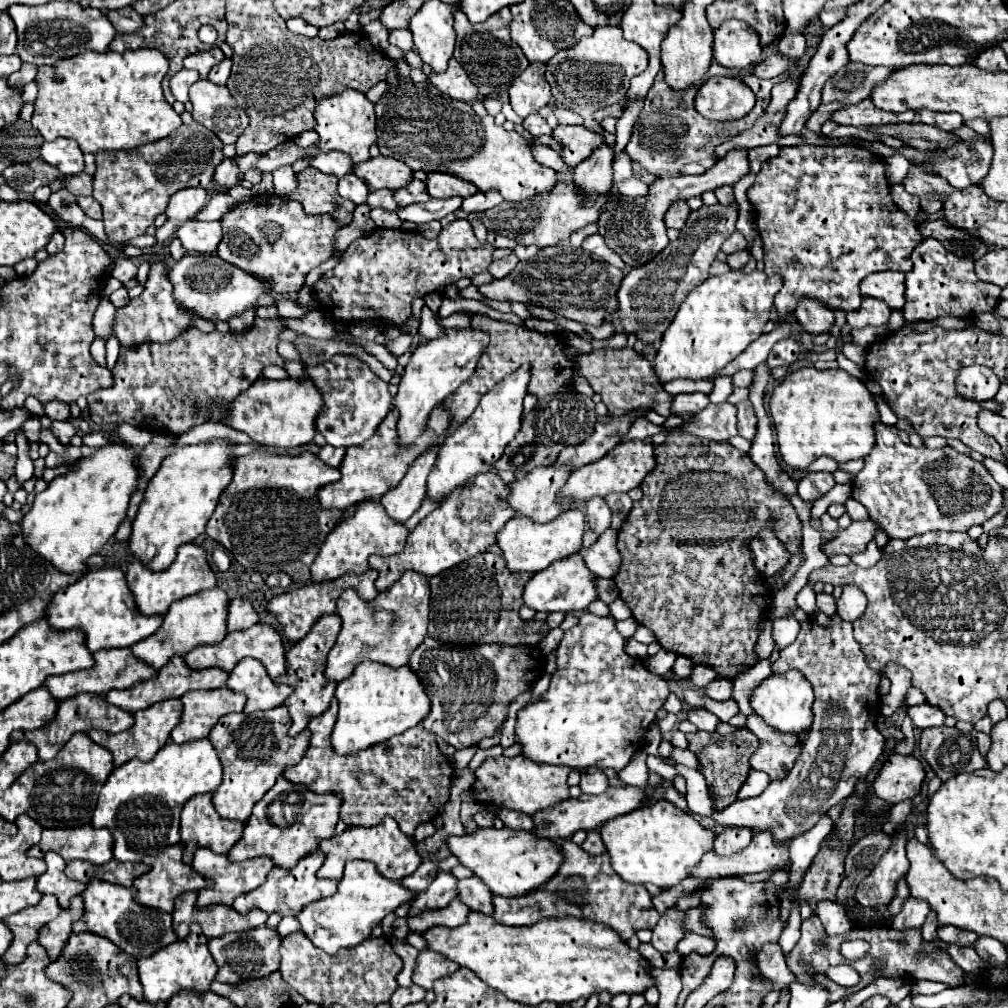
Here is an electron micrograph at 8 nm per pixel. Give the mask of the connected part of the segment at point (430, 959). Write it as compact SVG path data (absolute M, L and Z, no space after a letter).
M422 950L418 954L418 960L416 960L416 968L414 968L414 984L426 988L426 990L432 990L432 984L434 980L446 976L446 974L452 974L454 970L458 970L460 966L450 962L448 958L444 958L442 954L438 952L432 952L432 950Z

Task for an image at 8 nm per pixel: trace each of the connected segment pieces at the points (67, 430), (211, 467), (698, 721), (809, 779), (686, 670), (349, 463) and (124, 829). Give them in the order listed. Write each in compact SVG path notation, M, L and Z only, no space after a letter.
M54 420L50 428L52 428L52 432L58 436L58 440L60 440L62 444L68 444L70 438L76 434L76 428L72 426L70 420Z
M210 440L194 446L184 446L172 452L162 460L160 470L150 478L144 498L140 502L138 514L132 522L132 534L128 538L128 552L150 570L166 570L174 558L176 548L194 542L196 536L204 532L208 518L212 516L218 496L232 480L230 454L232 442L228 440Z
M690 708L686 712L688 716L688 722L692 722L698 730L704 730L704 732L714 732L716 724L718 724L718 718L714 718L714 714L710 714L708 710L702 710L702 708Z
M838 614L832 616L832 626L830 628L822 628L818 626L812 618L808 618L802 628L798 638L780 650L778 658L772 664L774 674L782 674L786 670L800 670L808 682L814 688L814 722L812 722L812 730L808 734L808 740L804 742L804 750L798 756L794 768L790 770L790 774L784 780L774 780L768 784L768 788L754 796L754 798L746 798L746 800L736 800L734 804L730 804L728 808L724 808L722 812L716 812L714 808L710 808L708 796L706 796L706 784L702 780L700 770L678 764L672 760L672 766L676 768L676 772L680 776L686 778L686 802L688 808L700 816L708 816L714 822L722 824L722 826L748 826L752 830L758 832L766 832L770 830L774 834L774 842L788 842L800 834L804 834L806 830L810 830L824 814L830 806L838 804L842 798L848 798L856 784L872 770L874 762L878 760L878 756L882 754L882 746L884 746L884 736L876 730L876 692L878 692L878 682L880 682L880 672L868 668L866 658L862 658L862 650L856 642L856 638L852 636L852 624L840 620Z
M678 655L674 662L674 673L680 678L688 679L690 678L692 664L694 664L694 662L690 662L690 658L687 656Z
M390 410L390 414L382 420L382 424L378 426L372 438L368 438L362 446L352 446L350 450L346 450L346 456L340 466L342 478L318 490L318 500L322 508L346 510L348 506L354 506L368 498L380 498L404 478L408 466L424 452L424 448L404 448L404 450L398 448L396 420L398 420L398 414Z
M208 738L192 740L184 744L168 742L156 752L156 758L152 758L150 762L128 760L126 764L112 770L112 774L104 782L102 792L98 796L98 804L92 816L92 826L108 828L110 834L114 834L114 858L118 862L140 862L144 856L154 856L162 852L166 846L178 844L180 842L180 834L178 834L180 810L184 802L196 794L214 792L220 782L222 782L222 764Z

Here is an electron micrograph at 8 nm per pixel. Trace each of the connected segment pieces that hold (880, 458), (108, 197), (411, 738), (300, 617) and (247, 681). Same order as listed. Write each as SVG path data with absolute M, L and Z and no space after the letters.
M874 424L876 444L864 458L864 468L852 482L852 498L862 502L870 518L890 538L908 540L928 530L966 532L974 524L984 524L1004 506L1004 490L994 482L988 468L950 446L928 450L902 440L896 426Z
M200 122L182 124L170 138L162 138L162 142L150 142L142 146L142 150L100 150L96 154L96 174L94 174L94 198L104 208L104 226L110 244L126 246L132 238L146 234L146 228L154 224L158 214L164 214L168 206L168 198L182 188L188 186L202 186L208 188L212 184L214 168L224 160L222 142L212 130L206 130Z
M332 700L330 710L312 718L308 730L312 732L310 746L302 758L302 762L284 770L284 778L294 784L302 784L316 794L340 794L340 820L348 826L374 826L384 820L384 816L392 816L400 830L414 838L414 830L420 822L428 822L440 814L440 810L430 810L434 804L446 804L450 798L450 776L452 766L446 756L438 750L436 736L428 734L420 724L398 734L378 746L370 746L370 750L336 756L330 746L330 732L336 722L338 704Z
M366 570L364 574L344 574L332 582L322 582L322 584L304 584L300 588L294 588L290 592L284 592L284 594L278 594L274 596L270 602L268 602L268 612L278 620L280 624L280 630L282 634L290 640L290 642L298 642L300 638L304 638L310 628L314 626L314 622L322 616L328 616L328 614L334 614L336 610L336 600L338 596L346 590L346 588L354 588L358 592L358 596L362 600L370 600L378 594L378 590L374 588L374 580L376 580L378 572L376 570Z
M244 658L234 666L234 670L228 674L226 686L234 692L246 694L246 706L244 714L252 714L256 710L270 710L288 698L292 688L288 684L274 684L266 668L254 660L254 658Z

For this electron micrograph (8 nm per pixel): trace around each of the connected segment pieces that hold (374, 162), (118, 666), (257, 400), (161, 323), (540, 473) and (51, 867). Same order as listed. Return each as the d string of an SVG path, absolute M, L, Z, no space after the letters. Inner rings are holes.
M378 156L354 166L354 174L368 184L368 190L400 190L412 180L412 170L394 158Z
M118 648L118 650L98 650L94 654L94 666L90 670L78 670L78 672L70 672L70 674L62 674L58 678L48 678L44 682L44 686L50 690L50 694L56 700L64 700L64 698L72 698L80 692L92 692L92 694L100 694L104 696L108 690L112 688L130 688L136 682L144 682L150 680L156 672L150 666L144 666L142 660L134 658L130 648Z
M258 378L246 392L232 402L228 424L236 430L246 432L254 442L264 446L292 448L308 444L314 438L314 420L322 410L322 396L318 388L308 380L304 384L288 380Z
M162 260L152 264L150 274L146 278L144 292L138 298L132 298L124 308L116 310L114 334L118 336L118 340L124 348L130 348L130 346L136 346L142 342L170 342L178 334L182 334L186 328L190 328L190 324L194 320L198 320L198 314L186 314L186 310L182 310L180 306L174 306L174 292L172 292L174 288L170 286L170 280L166 278L166 270L168 268ZM132 324L136 324L134 334L130 330Z
M544 466L544 468L534 468L528 472L526 478L514 480L508 484L508 506L518 514L532 518L532 522L544 524L554 520L560 512L570 508L570 502L558 504L556 494L568 480L570 470L568 468L554 468L554 466Z
M46 852L44 856L44 862L46 862L46 872L40 874L36 878L36 886L38 886L38 892L40 894L54 894L58 898L58 904L62 908L68 908L70 904L70 898L76 896L76 894L82 894L86 884L82 882L76 882L76 880L70 880L66 878L64 874L64 858L56 852Z

